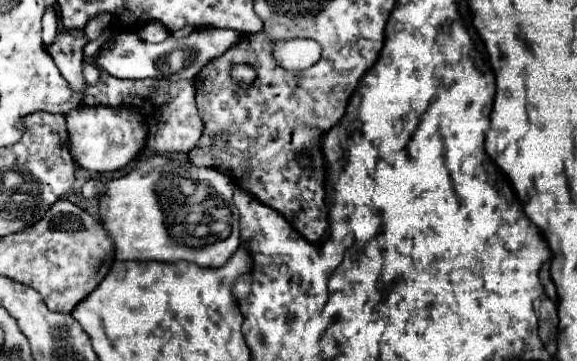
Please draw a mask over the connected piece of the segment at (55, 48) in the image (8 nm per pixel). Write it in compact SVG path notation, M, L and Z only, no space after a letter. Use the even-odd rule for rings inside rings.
M60 33L48 45L48 53L54 59L56 67L60 69L62 77L78 93L82 93L86 87L86 81L82 77L82 61L84 61L86 43L88 39L85 36L74 37L70 33Z

